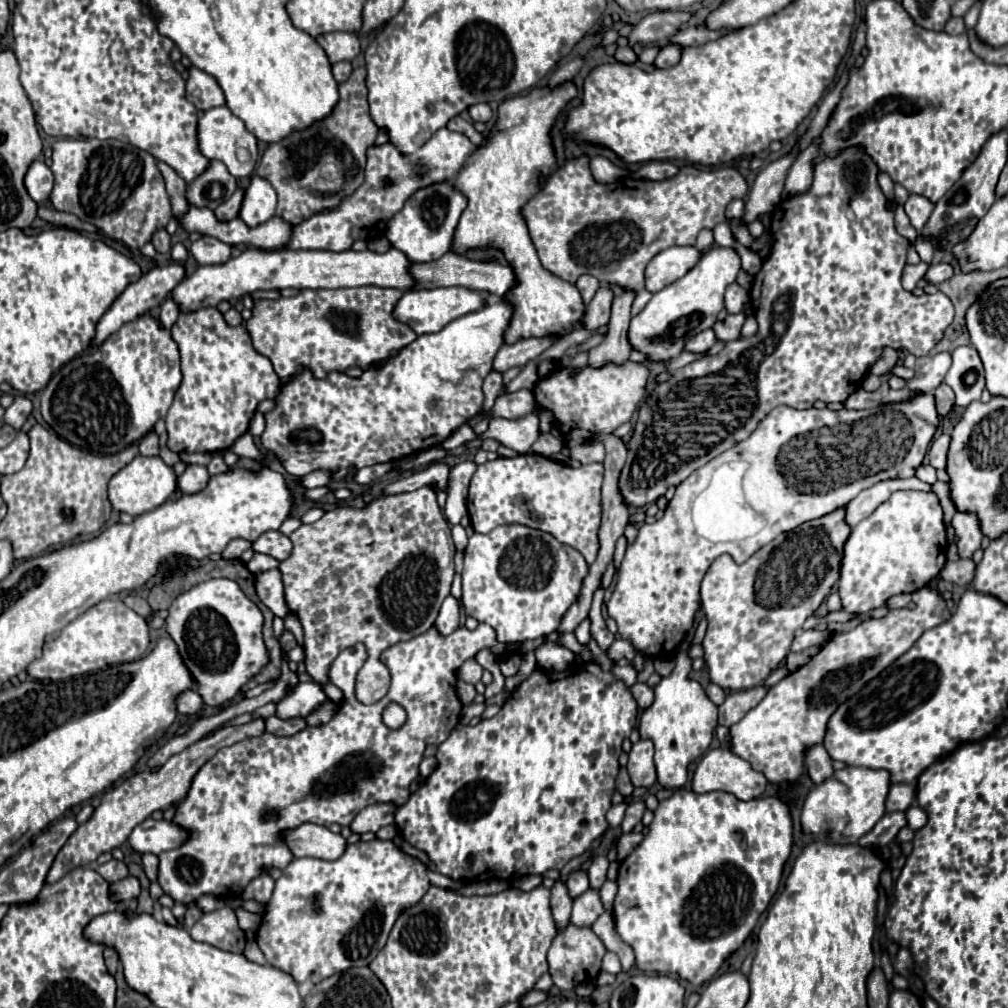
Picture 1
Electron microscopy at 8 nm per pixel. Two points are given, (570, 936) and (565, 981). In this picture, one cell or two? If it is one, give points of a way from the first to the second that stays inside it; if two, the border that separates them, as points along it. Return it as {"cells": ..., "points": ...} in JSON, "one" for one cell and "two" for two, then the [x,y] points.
{"cells":"one","points":[[583,937]]}

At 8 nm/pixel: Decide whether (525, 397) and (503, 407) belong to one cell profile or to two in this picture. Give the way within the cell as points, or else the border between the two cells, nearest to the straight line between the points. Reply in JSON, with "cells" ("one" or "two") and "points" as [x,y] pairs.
{"cells":"one","points":[[512,415],[507,413]]}

